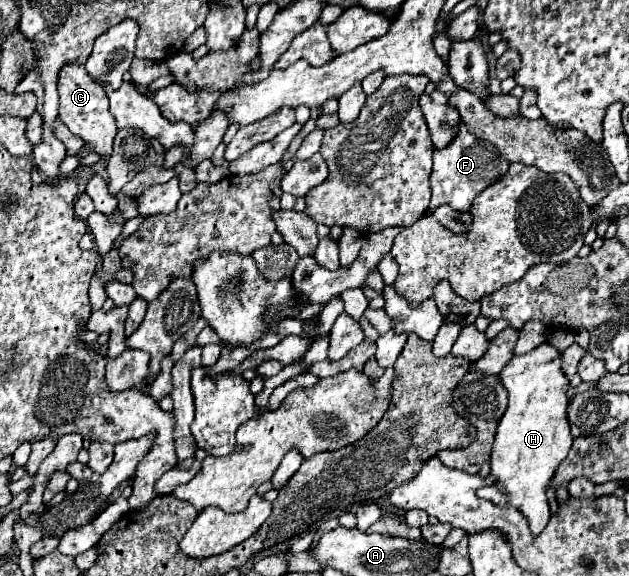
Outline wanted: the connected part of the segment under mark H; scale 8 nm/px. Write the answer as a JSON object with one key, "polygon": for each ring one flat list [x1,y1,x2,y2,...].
{"polygon":[[542,343,526,355,514,357,500,373,508,389,508,409,502,415,490,455,490,475,494,483,478,489,478,497,502,507,516,507,528,519,532,535,539,535,552,517,546,487,562,459,572,447,572,435,566,419,570,381,560,369,560,351]]}

